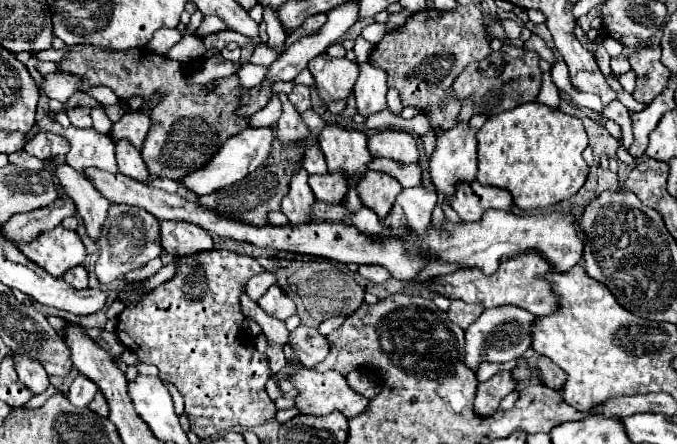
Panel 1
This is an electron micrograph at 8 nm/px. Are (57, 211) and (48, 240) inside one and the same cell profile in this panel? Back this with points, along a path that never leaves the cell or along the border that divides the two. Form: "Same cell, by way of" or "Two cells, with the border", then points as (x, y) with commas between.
Two cells, with the border (17, 244), (22, 242), (30, 242), (32, 238), (37, 238), (38, 234), (43, 233), (43, 231), (51, 230), (61, 225)

